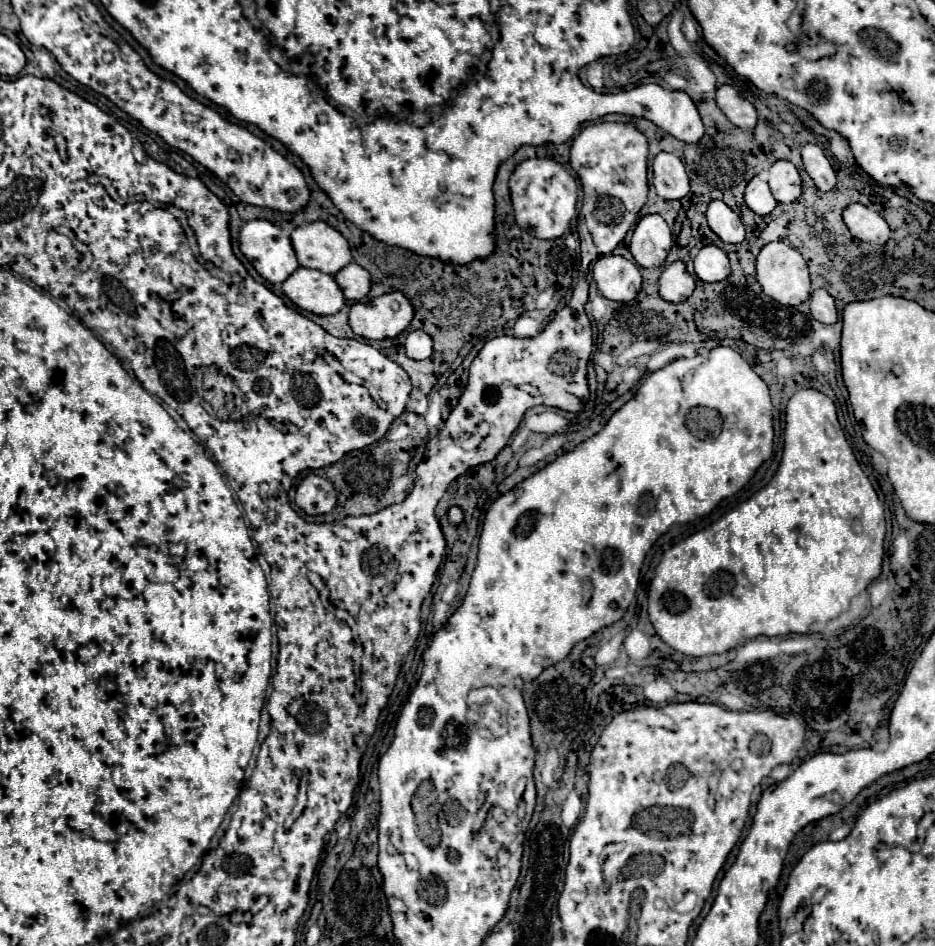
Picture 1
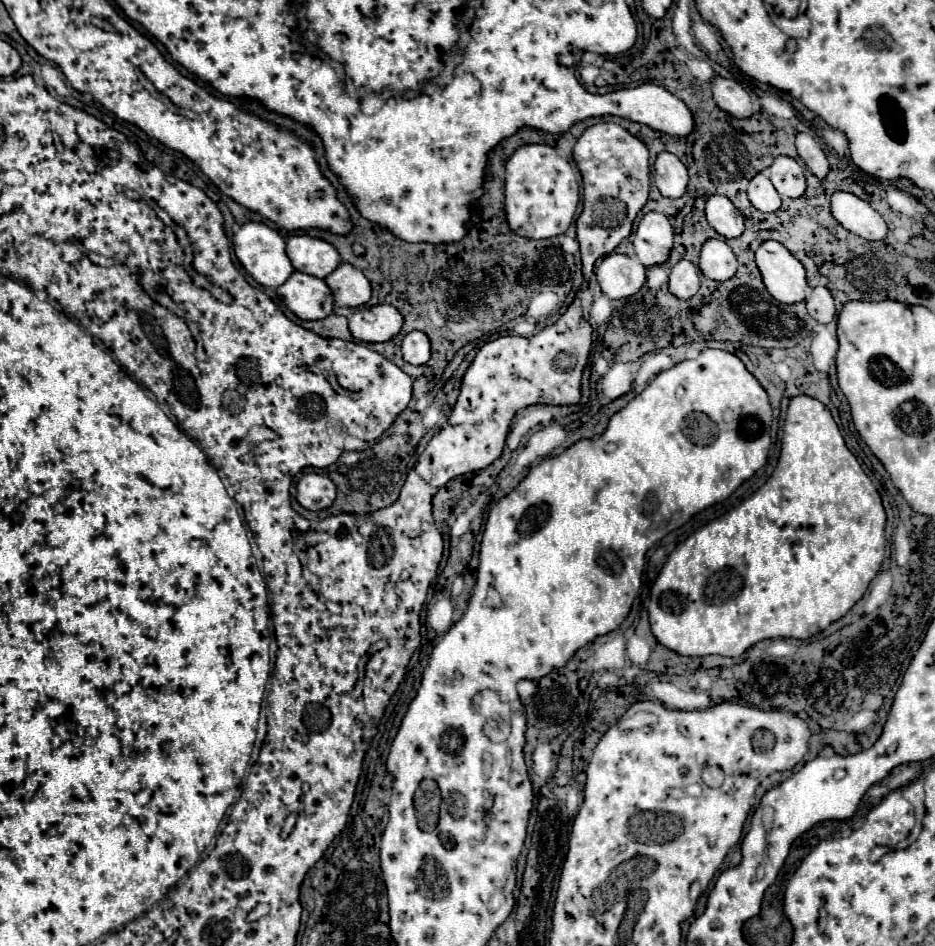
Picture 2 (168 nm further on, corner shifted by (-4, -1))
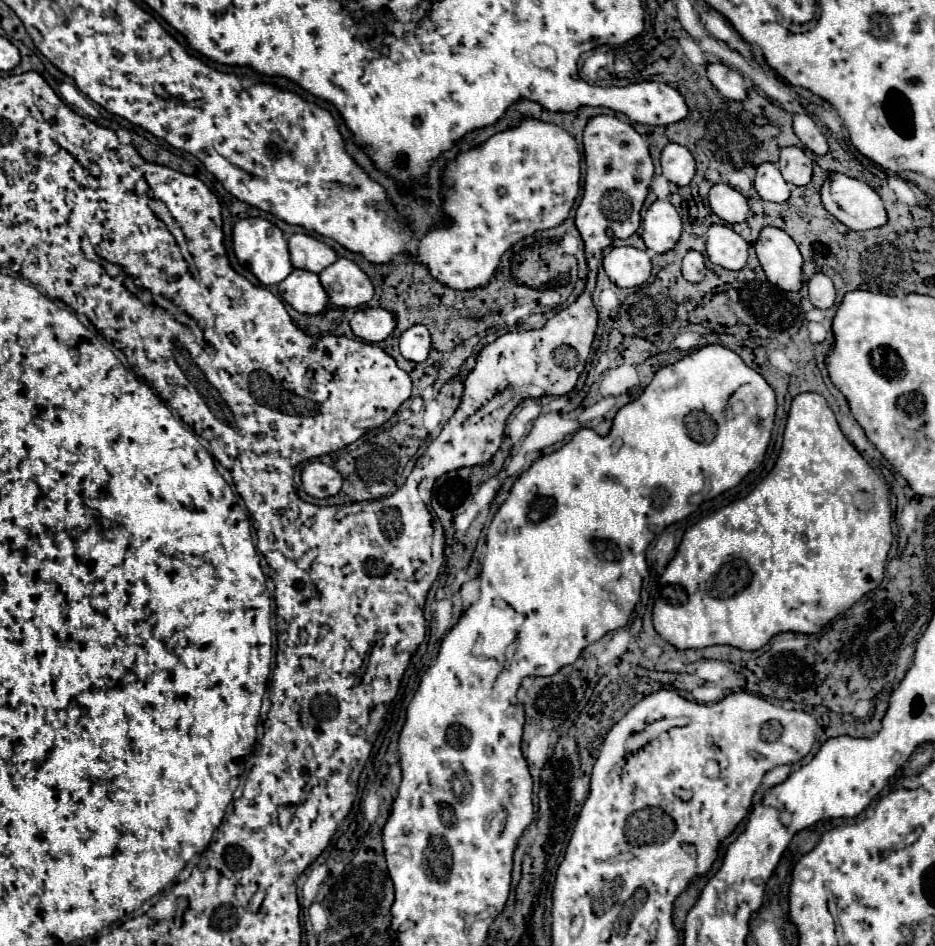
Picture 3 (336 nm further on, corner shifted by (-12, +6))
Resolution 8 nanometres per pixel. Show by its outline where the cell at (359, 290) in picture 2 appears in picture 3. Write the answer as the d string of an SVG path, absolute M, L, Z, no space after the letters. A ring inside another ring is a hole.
M338 258L336 264L324 268L318 278L330 302L340 308L358 308L374 296L370 278L348 258Z

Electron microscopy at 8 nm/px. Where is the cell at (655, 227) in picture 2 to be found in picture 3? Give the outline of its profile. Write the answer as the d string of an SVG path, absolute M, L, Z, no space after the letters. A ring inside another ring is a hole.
M656 200L642 222L642 240L646 248L664 254L676 246L680 232L682 222L676 208L668 200Z

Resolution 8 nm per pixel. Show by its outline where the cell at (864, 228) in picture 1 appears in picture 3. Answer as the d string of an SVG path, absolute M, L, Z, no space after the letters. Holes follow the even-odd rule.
M832 172L832 174L824 180L824 184L822 184L822 188L820 188L820 198L822 198L822 206L824 206L836 220L840 220L846 228L850 228L850 230L854 230L854 232L884 226L886 220L888 220L880 196L878 196L866 182L856 180L856 178L850 178L850 176L846 176L846 174Z

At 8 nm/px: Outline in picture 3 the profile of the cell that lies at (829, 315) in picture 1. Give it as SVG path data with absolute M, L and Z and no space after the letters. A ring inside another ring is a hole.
M822 272L812 274L808 280L808 296L816 308L830 308L836 298L836 290L834 290L832 280Z

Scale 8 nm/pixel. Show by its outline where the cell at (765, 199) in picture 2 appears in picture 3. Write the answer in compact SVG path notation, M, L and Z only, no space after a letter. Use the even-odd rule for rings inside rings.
M764 162L760 164L760 168L756 168L754 188L762 200L770 202L786 202L792 190L792 186L782 178L780 170L772 162Z

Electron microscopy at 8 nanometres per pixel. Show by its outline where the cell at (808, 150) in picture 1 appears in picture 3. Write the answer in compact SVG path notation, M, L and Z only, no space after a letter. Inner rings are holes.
M794 114L794 132L800 138L800 142L814 154L824 156L828 152L828 144L822 130L808 114Z

